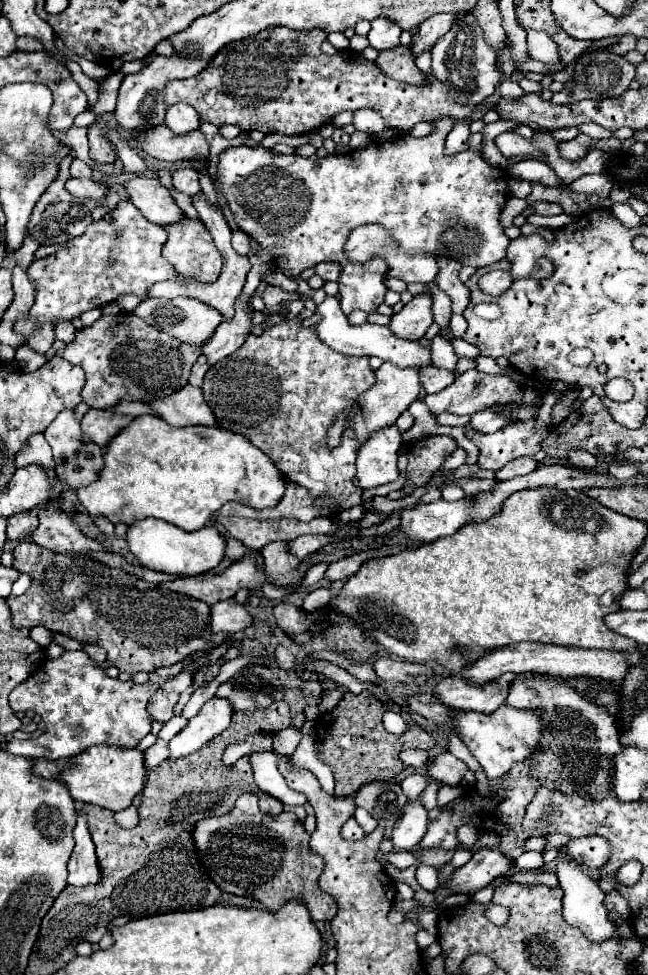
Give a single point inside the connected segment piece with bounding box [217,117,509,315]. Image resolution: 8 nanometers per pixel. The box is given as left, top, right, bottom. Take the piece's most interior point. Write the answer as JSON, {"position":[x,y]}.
{"position":[304,208]}

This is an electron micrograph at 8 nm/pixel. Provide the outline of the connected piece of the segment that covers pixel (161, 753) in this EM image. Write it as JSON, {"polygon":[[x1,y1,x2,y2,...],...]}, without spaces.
{"polygon":[[157,739,155,745,151,745,151,747,145,751,145,765,147,765,145,769,147,777,153,769,159,767,161,761,167,759,167,755,169,755,169,751,167,751,167,743,165,743,163,739]]}

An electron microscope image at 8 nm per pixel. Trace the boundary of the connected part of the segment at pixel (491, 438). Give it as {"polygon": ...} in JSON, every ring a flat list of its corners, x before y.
{"polygon":[[535,419,527,423,513,423,493,435,471,433,467,429,467,437,479,447,479,465,481,469,497,471,505,463,517,457,531,457,539,451,541,439,545,439,545,429,535,431]]}

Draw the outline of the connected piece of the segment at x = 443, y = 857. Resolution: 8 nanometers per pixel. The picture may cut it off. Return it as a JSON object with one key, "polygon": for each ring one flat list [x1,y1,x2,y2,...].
{"polygon":[[431,849,431,851,421,851,421,863,425,863,425,865,431,865,431,867,435,867,435,869,441,869,445,863,449,863,449,859,451,859,451,855,453,855,453,851,443,851,443,849]]}

